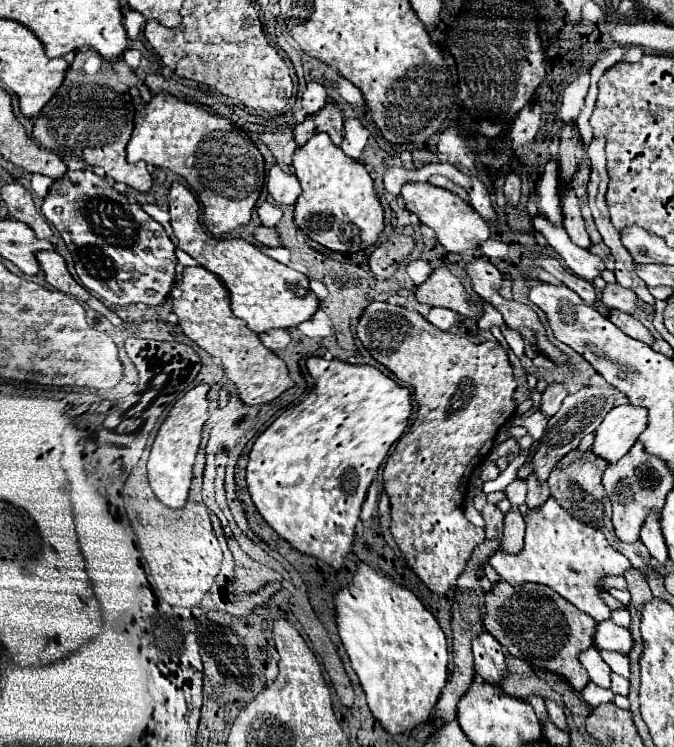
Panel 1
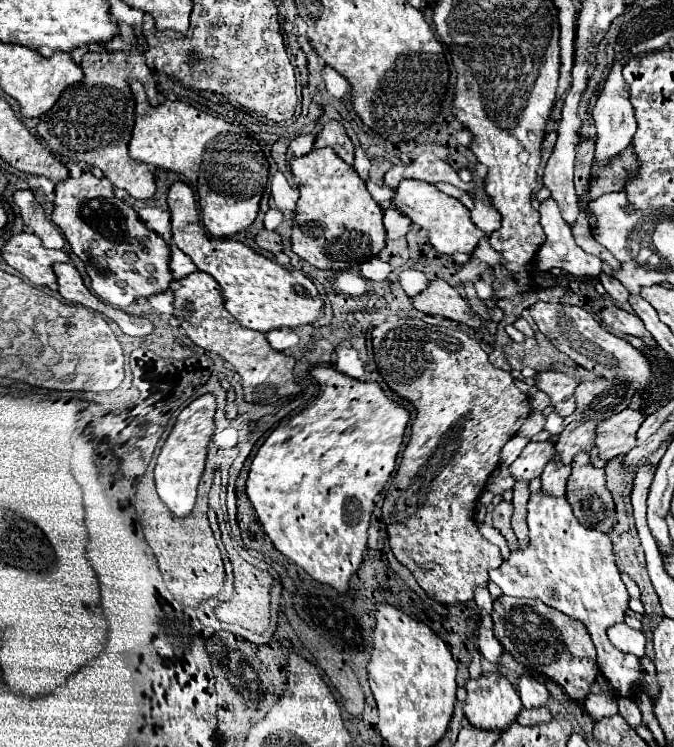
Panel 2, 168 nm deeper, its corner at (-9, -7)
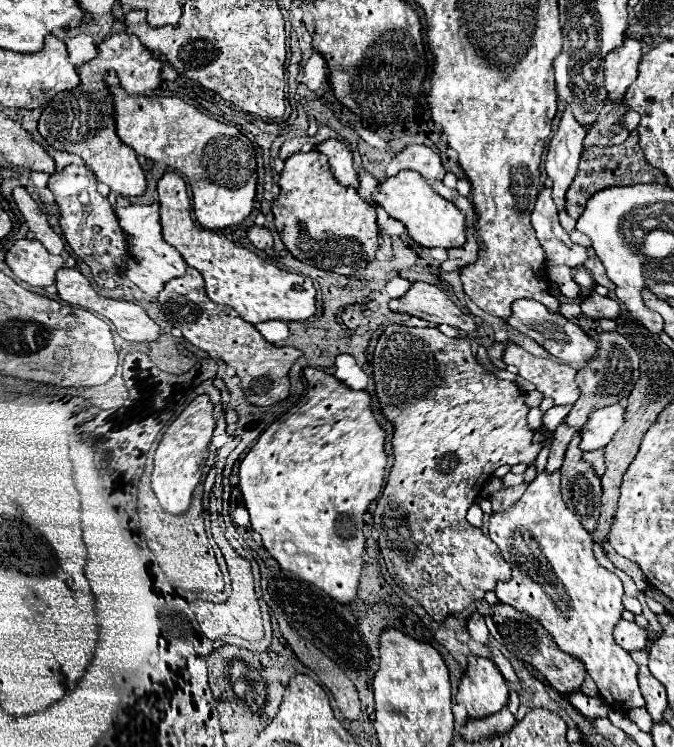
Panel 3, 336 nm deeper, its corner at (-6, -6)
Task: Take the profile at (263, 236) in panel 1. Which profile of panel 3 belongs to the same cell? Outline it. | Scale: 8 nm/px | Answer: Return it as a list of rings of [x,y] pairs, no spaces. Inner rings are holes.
[[[252,226],[248,228],[248,240],[258,248],[264,250],[266,254],[272,254],[272,234],[266,228]]]

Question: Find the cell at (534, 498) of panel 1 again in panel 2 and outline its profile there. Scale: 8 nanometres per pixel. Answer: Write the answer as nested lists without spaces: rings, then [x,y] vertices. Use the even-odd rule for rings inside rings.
[[[553,457],[541,475],[541,491],[553,497],[563,497],[569,473],[571,473],[571,467],[559,463],[557,457]]]

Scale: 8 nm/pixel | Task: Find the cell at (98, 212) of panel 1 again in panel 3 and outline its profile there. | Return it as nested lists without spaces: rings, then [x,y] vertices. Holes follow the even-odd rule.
[[[70,164],[64,170],[56,172],[48,180],[48,188],[56,198],[56,204],[60,208],[60,226],[64,230],[66,242],[70,244],[72,252],[82,258],[96,280],[96,284],[104,290],[114,290],[116,288],[116,278],[120,272],[118,262],[126,262],[128,258],[128,248],[126,248],[126,236],[122,228],[118,226],[118,218],[114,214],[114,208],[110,206],[108,198],[98,194],[96,190],[96,176],[90,168],[86,166],[76,166]],[[104,268],[110,268],[104,272]]]

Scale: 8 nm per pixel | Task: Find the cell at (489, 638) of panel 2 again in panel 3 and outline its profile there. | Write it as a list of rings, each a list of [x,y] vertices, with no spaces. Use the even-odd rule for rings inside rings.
[[[472,612],[470,618],[468,618],[468,624],[466,624],[470,636],[480,642],[480,644],[486,644],[488,642],[488,628],[484,624],[484,618],[478,614],[478,612]]]

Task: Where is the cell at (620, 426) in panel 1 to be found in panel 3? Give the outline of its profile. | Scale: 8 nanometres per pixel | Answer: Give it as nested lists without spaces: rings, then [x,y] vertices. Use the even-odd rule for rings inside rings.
[[[610,404],[610,406],[594,410],[588,422],[580,430],[580,438],[582,438],[580,450],[586,452],[586,450],[604,448],[622,424],[624,424],[624,406],[622,404]]]

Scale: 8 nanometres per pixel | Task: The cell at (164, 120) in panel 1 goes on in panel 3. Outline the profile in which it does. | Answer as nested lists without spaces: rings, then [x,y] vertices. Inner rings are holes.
[[[114,70],[106,72],[104,82],[114,100],[116,112],[116,134],[124,144],[134,148],[138,156],[144,156],[154,162],[164,162],[178,174],[186,178],[192,188],[194,200],[194,216],[202,228],[208,230],[222,230],[228,226],[240,224],[252,210],[254,194],[256,194],[256,152],[252,142],[236,128],[222,124],[194,106],[182,102],[177,96],[130,96],[124,88],[120,88],[118,76]]]

